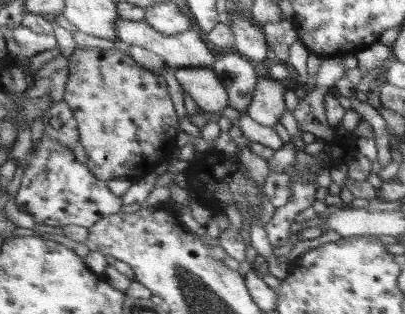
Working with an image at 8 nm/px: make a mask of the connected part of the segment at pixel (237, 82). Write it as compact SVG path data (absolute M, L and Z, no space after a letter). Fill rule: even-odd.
M230 50L213 63L213 72L228 93L228 105L245 112L251 103L259 77L251 63L236 51Z

